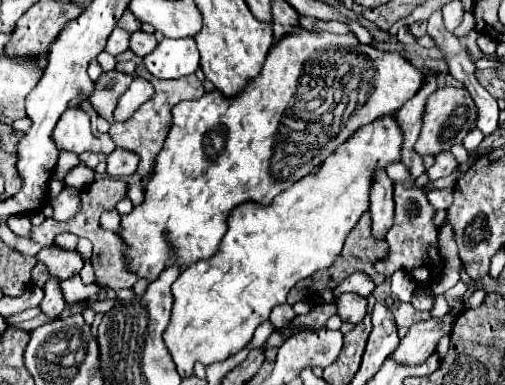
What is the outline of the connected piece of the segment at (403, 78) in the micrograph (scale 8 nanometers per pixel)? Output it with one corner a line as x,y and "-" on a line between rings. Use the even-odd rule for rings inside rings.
298,26
272,46
260,74
234,98
212,90
198,100
178,102
172,108
172,128
156,158
156,170
146,184
144,202
122,216
120,236
130,246
130,270
148,280
156,280
166,266
170,244
182,266
210,258
226,234
226,220
232,208
248,200
270,204
276,194
322,164
354,130
382,114
400,110
402,102
410,100
420,84
422,72
400,52
382,52
374,46
360,44
354,32
310,32

